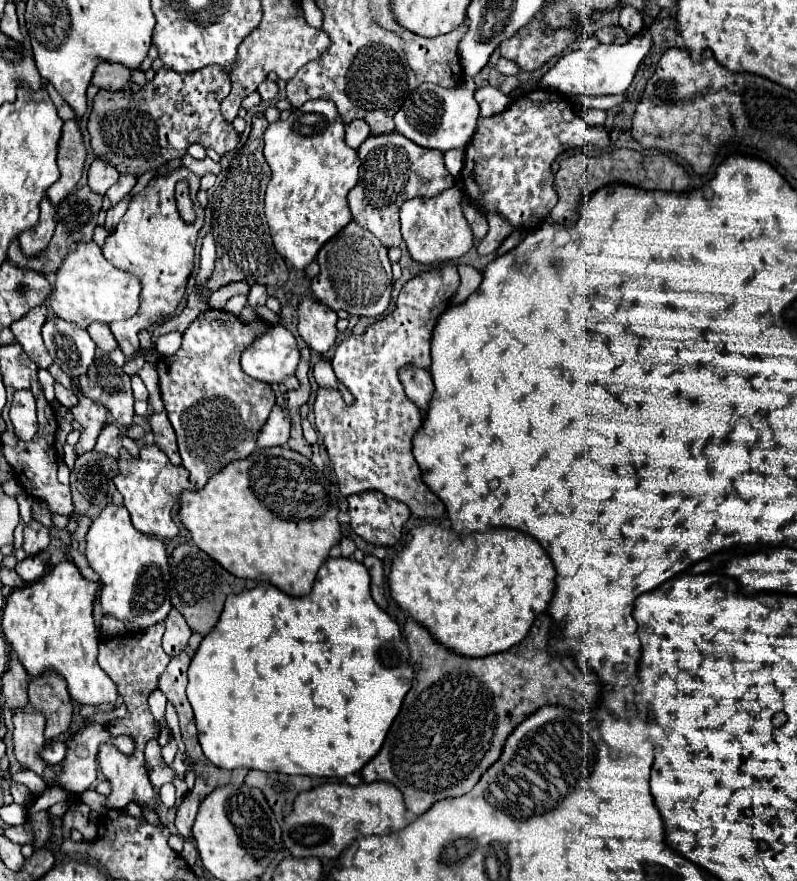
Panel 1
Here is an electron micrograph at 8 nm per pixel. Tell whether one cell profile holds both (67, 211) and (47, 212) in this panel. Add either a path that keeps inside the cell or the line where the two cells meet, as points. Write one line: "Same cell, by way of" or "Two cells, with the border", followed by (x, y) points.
Two cells, with the border (18, 239), (24, 256), (33, 258), (41, 254), (50, 245), (54, 235), (56, 208)

